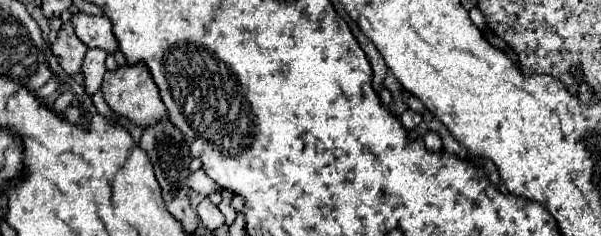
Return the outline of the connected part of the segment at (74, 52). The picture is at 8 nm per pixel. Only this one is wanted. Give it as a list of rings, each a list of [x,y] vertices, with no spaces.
[[[64,23],[58,31],[56,43],[52,43],[52,53],[60,57],[60,65],[68,75],[82,73],[82,61],[86,55],[86,45],[76,37],[72,23]]]

